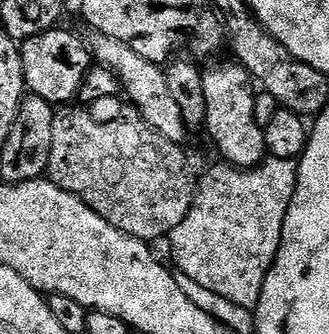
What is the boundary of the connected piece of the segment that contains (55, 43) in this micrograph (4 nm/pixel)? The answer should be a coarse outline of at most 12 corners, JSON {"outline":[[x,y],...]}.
{"outline":[[74,32],[19,44],[25,88],[53,105],[79,96],[94,63]]}

